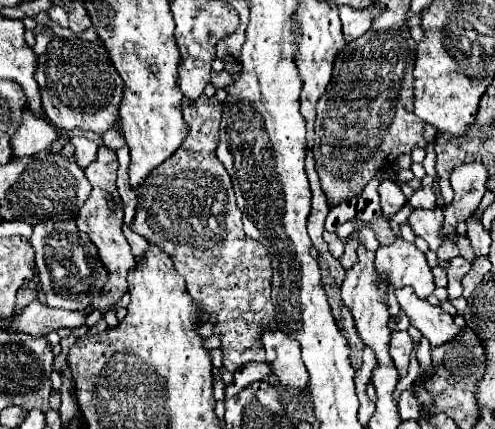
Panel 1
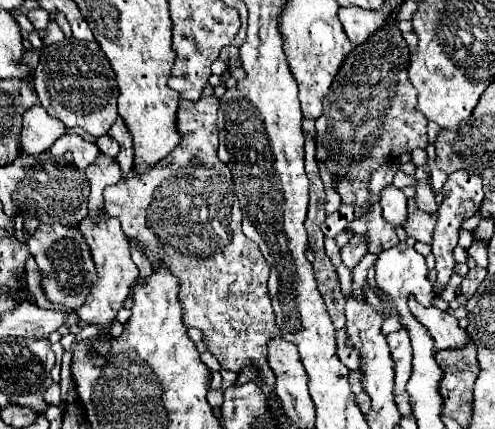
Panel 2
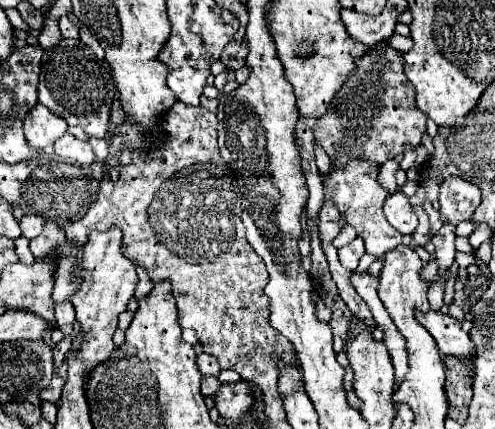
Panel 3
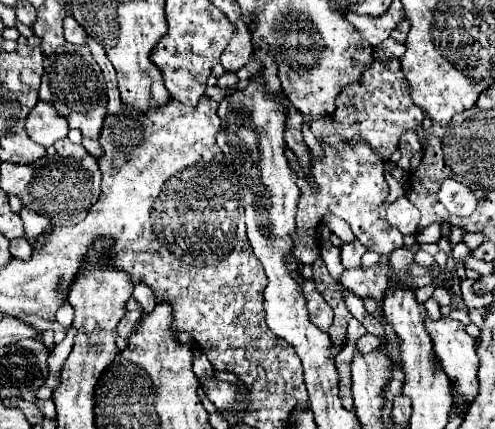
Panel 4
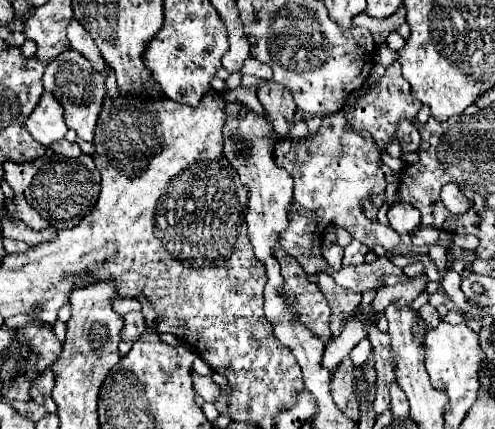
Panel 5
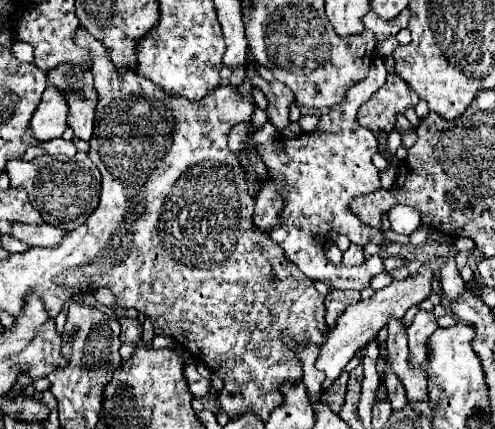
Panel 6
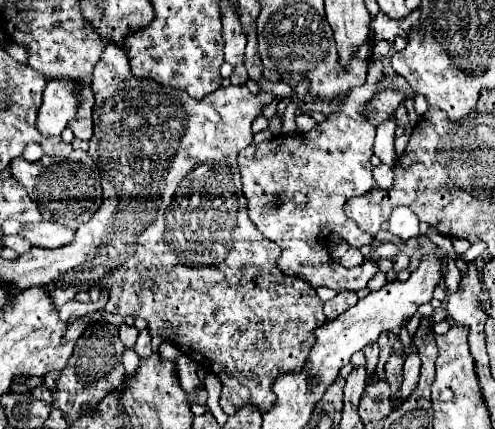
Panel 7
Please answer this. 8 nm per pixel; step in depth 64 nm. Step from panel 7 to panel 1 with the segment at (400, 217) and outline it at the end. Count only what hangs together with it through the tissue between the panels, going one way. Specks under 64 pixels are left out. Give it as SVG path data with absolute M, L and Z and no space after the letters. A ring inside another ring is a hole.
M382 180L378 186L378 194L380 194L380 206L386 216L396 214L406 204L406 196L398 188L398 184L392 180Z

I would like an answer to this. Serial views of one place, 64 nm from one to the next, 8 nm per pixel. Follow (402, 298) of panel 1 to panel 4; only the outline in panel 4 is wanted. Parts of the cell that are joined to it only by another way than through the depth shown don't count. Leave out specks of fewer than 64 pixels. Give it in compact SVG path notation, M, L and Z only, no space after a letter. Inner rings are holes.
M440 316L438 320L424 320L424 328L428 330L432 344L434 344L434 354L440 360L440 366L444 368L444 372L448 374L448 378L452 378L458 386L458 392L462 394L464 400L472 402L476 392L478 392L478 380L476 380L476 372L478 372L478 356L476 356L476 340L464 332L464 324L448 318L448 316Z

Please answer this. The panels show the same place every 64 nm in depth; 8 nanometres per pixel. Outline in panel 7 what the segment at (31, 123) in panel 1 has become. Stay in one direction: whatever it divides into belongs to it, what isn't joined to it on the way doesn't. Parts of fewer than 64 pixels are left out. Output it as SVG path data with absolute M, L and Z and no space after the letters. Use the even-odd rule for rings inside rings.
M72 78L48 80L44 90L44 102L36 118L36 128L42 136L60 136L68 122L76 116L76 90L78 84Z

